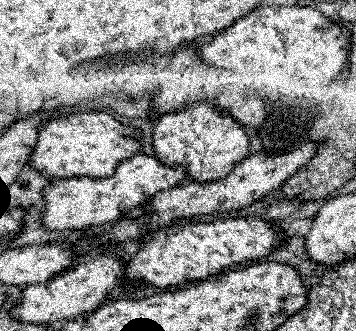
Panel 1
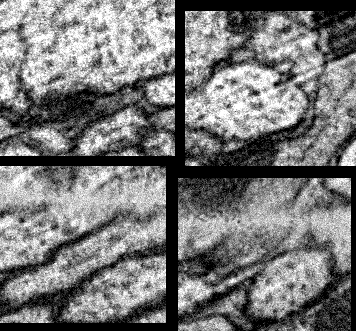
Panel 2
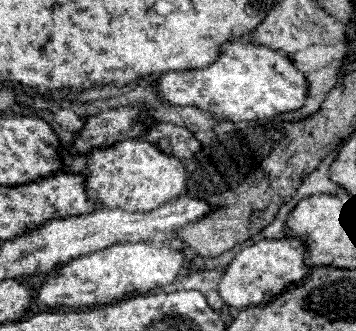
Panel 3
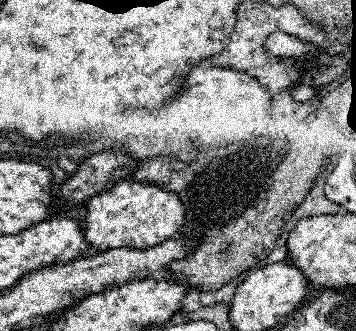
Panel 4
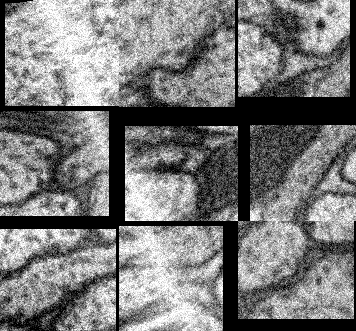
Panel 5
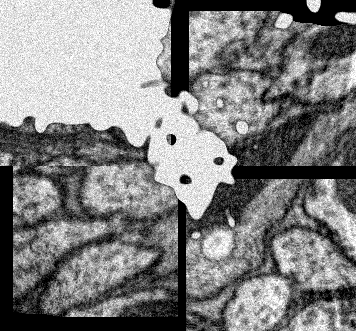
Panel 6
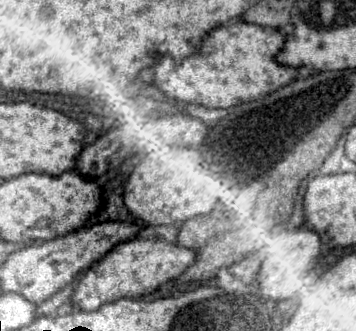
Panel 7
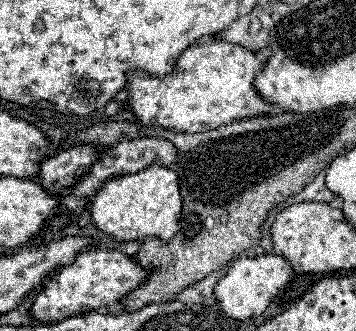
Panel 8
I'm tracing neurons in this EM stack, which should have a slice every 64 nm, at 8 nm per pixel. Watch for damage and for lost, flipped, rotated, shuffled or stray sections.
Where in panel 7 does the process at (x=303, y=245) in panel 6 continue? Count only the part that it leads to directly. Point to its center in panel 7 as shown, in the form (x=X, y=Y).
(x=345, y=211)

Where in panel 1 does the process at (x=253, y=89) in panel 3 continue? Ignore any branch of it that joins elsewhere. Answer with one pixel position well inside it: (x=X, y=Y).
(x=281, y=45)

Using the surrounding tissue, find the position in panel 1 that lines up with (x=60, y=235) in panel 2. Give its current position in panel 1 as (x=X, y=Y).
(x=122, y=194)

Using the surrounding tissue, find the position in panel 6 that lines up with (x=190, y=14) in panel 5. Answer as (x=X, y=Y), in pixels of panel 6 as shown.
(x=193, y=51)

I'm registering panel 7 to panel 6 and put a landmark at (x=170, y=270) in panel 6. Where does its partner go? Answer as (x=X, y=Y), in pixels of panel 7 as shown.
(x=219, y=262)

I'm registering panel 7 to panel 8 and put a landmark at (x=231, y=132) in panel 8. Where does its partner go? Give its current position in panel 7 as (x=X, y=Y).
(x=249, y=107)

